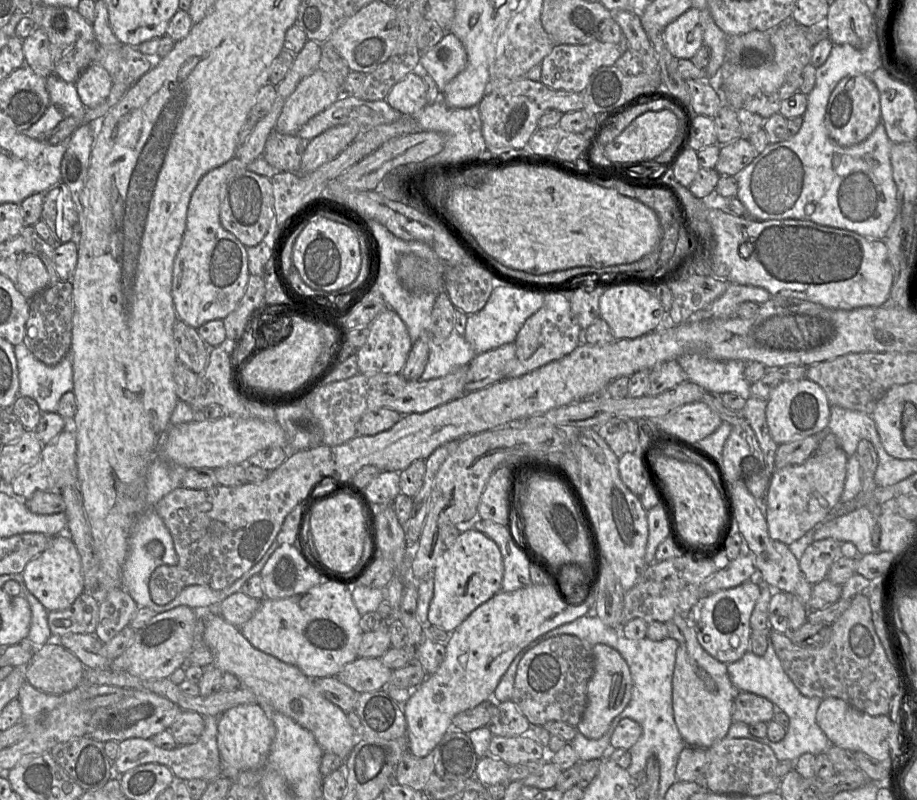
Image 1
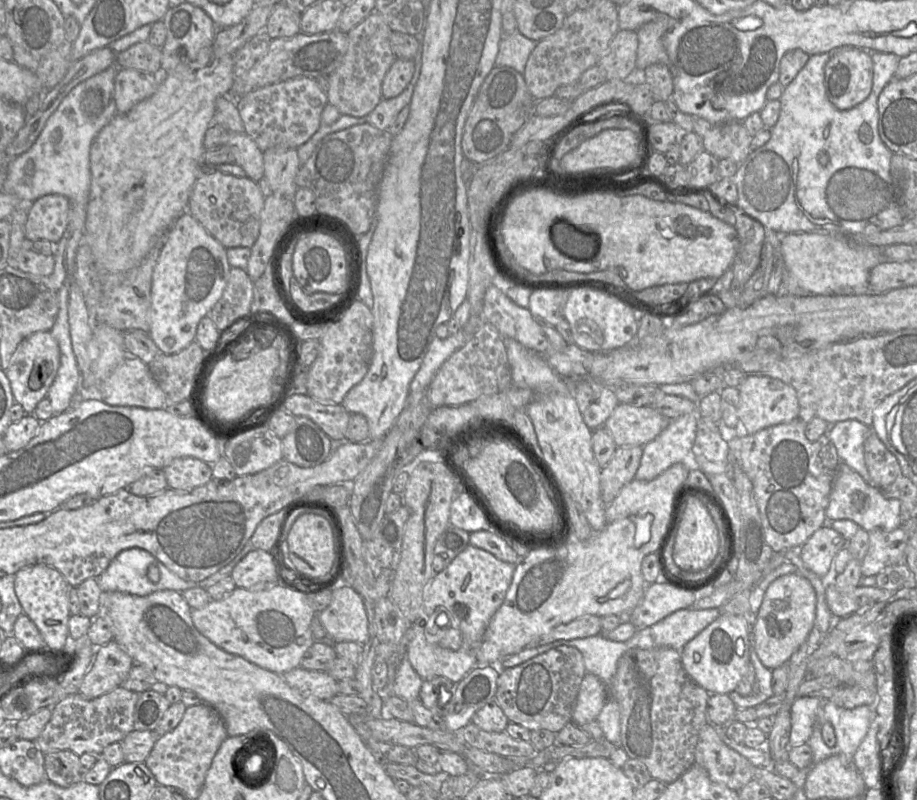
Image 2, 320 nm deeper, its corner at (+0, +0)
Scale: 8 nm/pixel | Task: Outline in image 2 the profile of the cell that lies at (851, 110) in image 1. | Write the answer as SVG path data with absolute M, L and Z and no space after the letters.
M842 47L829 53L831 57L825 66L827 96L837 109L851 109L872 90L871 53L857 47Z

